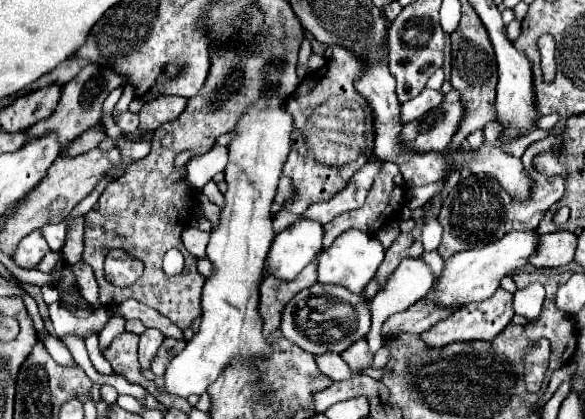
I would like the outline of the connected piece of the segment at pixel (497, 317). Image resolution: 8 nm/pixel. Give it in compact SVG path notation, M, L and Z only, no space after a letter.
M499 288L491 298L483 300L483 302L469 304L465 308L457 308L447 320L441 320L431 330L423 332L421 338L431 348L441 348L441 346L447 346L447 344L457 342L457 340L493 340L499 332L503 332L503 328L511 322L513 316L515 316L513 294L509 294L507 290Z

